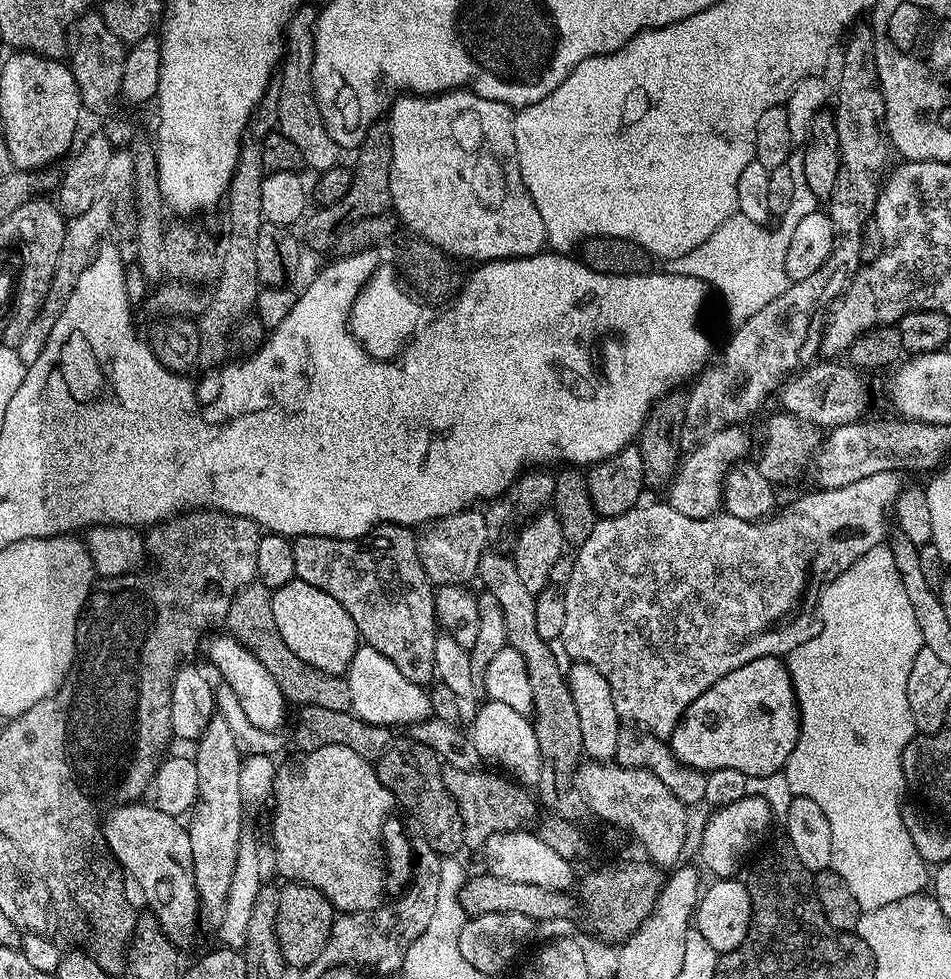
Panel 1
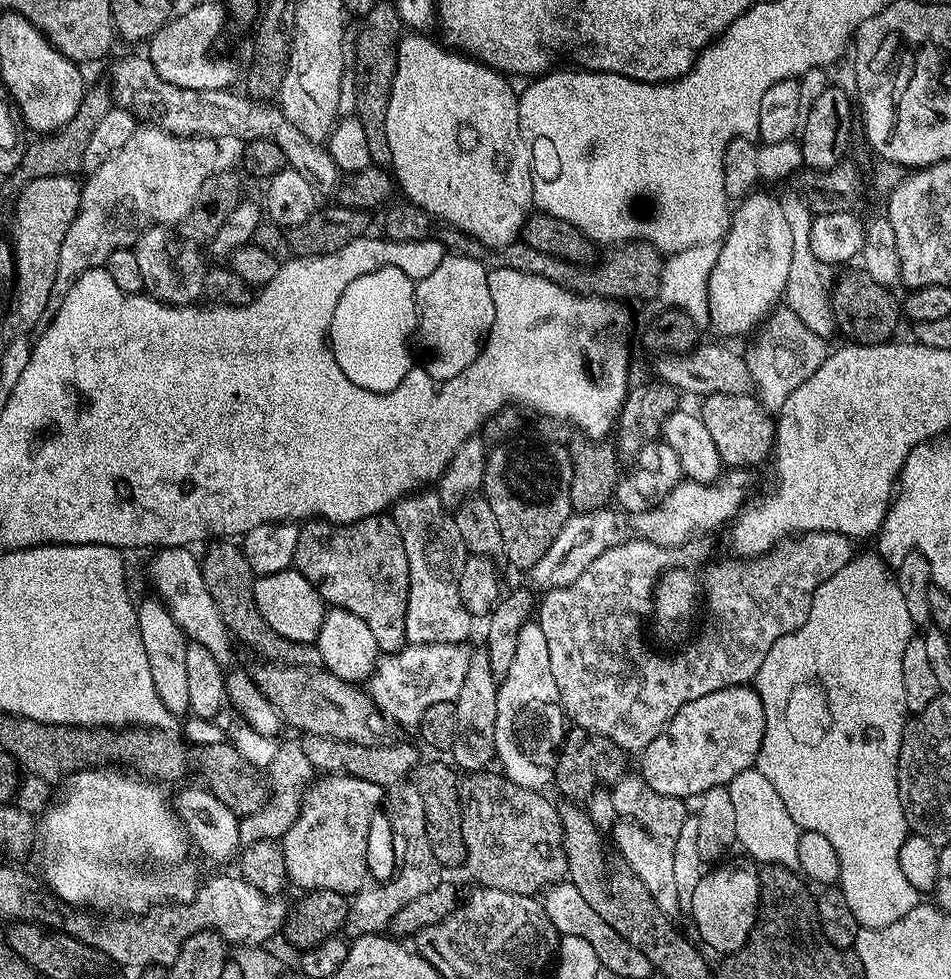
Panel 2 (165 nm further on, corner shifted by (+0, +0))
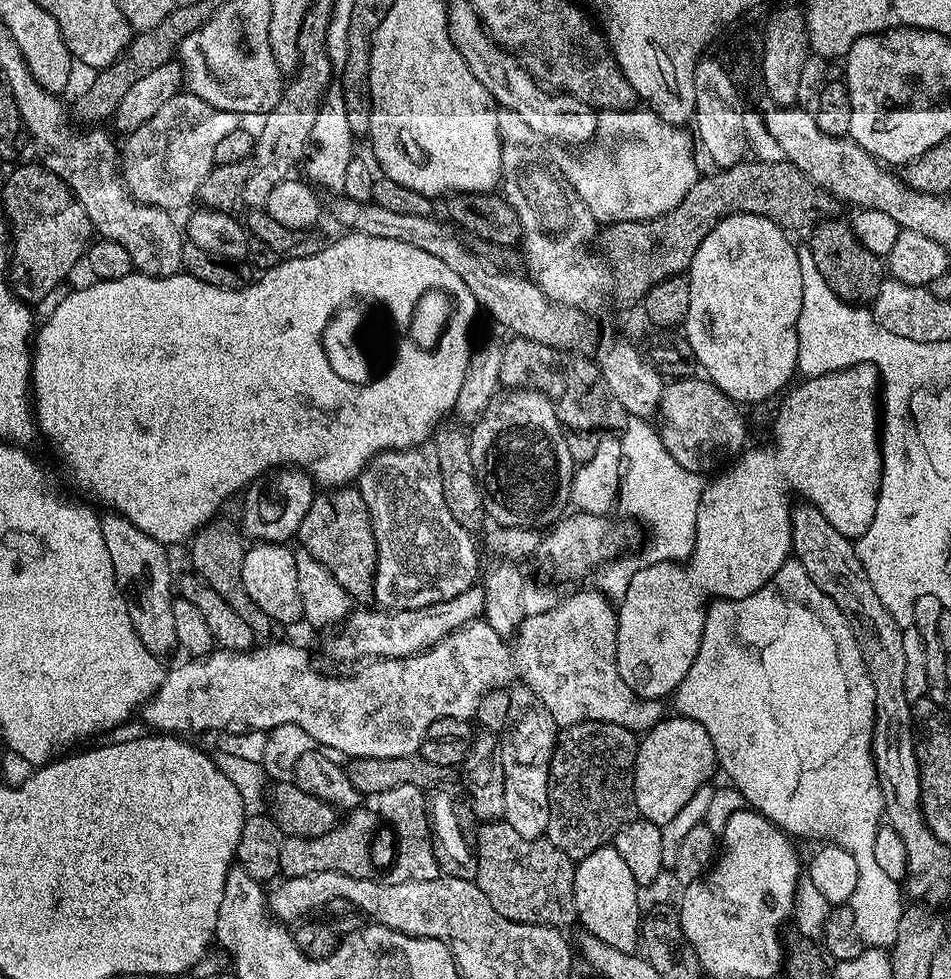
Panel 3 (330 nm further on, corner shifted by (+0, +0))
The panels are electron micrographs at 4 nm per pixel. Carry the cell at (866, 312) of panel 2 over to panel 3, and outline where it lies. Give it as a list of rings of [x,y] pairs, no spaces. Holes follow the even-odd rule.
[[[840,218],[822,220],[811,229],[812,241],[807,241],[806,247],[814,254],[814,266],[818,266],[818,274],[834,290],[838,298],[847,304],[857,306],[871,305],[872,301],[880,295],[880,288],[886,279],[886,264],[881,257],[875,256],[862,242],[858,242],[851,227],[844,224]]]

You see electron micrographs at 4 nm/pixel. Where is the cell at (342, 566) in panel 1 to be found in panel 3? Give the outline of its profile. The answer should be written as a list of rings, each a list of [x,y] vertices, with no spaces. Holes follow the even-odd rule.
[[[356,486],[329,488],[317,491],[314,502],[310,502],[310,511],[302,518],[298,533],[299,547],[309,552],[342,586],[353,596],[371,597],[375,582],[376,546],[371,516],[366,502]]]

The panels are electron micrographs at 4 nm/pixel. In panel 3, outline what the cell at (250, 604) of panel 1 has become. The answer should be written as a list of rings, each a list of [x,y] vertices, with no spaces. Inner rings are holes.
[[[217,518],[205,524],[192,537],[190,541],[192,564],[196,567],[193,569],[195,575],[207,580],[210,586],[214,586],[214,590],[218,590],[218,594],[222,594],[222,598],[226,598],[226,602],[230,602],[230,606],[234,606],[234,610],[238,610],[238,614],[242,614],[242,618],[246,618],[251,628],[260,630],[269,627],[270,621],[266,614],[262,614],[262,610],[258,610],[258,606],[254,606],[252,599],[246,595],[246,586],[242,586],[242,562],[246,551],[246,537],[233,521],[232,524],[228,520]]]

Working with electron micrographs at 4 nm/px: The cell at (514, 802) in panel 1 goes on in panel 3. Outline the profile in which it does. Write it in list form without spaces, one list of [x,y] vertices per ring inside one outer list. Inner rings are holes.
[[[484,822],[476,828],[476,858],[474,861],[474,883],[490,898],[490,906],[502,914],[523,924],[545,924],[551,928],[567,929],[567,924],[577,923],[574,902],[574,880],[576,864],[547,838],[527,840],[507,822]]]

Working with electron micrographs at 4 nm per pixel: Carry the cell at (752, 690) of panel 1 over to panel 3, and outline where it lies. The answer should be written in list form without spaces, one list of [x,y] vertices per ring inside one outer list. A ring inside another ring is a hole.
[[[679,714],[661,718],[653,728],[643,733],[637,750],[636,769],[633,772],[633,798],[636,800],[636,811],[643,819],[663,825],[685,806],[698,788],[707,785],[712,775],[717,775],[718,763],[714,742],[710,742],[710,734],[698,723]]]

